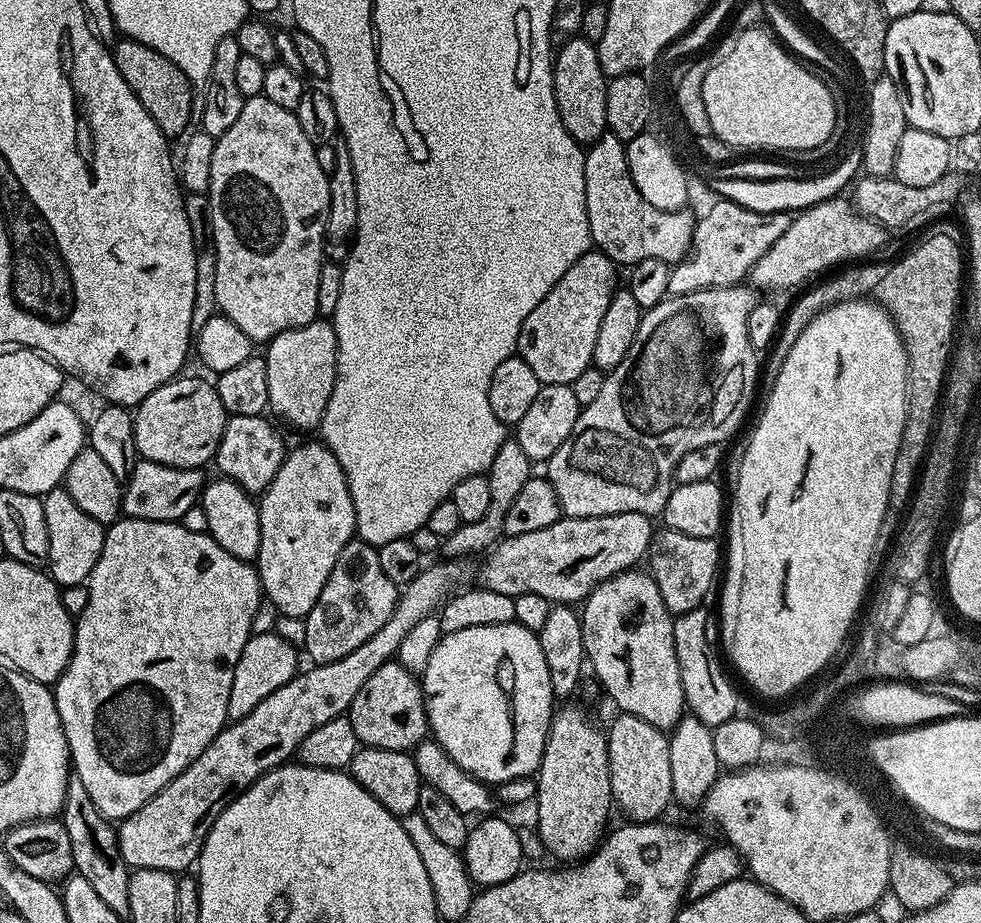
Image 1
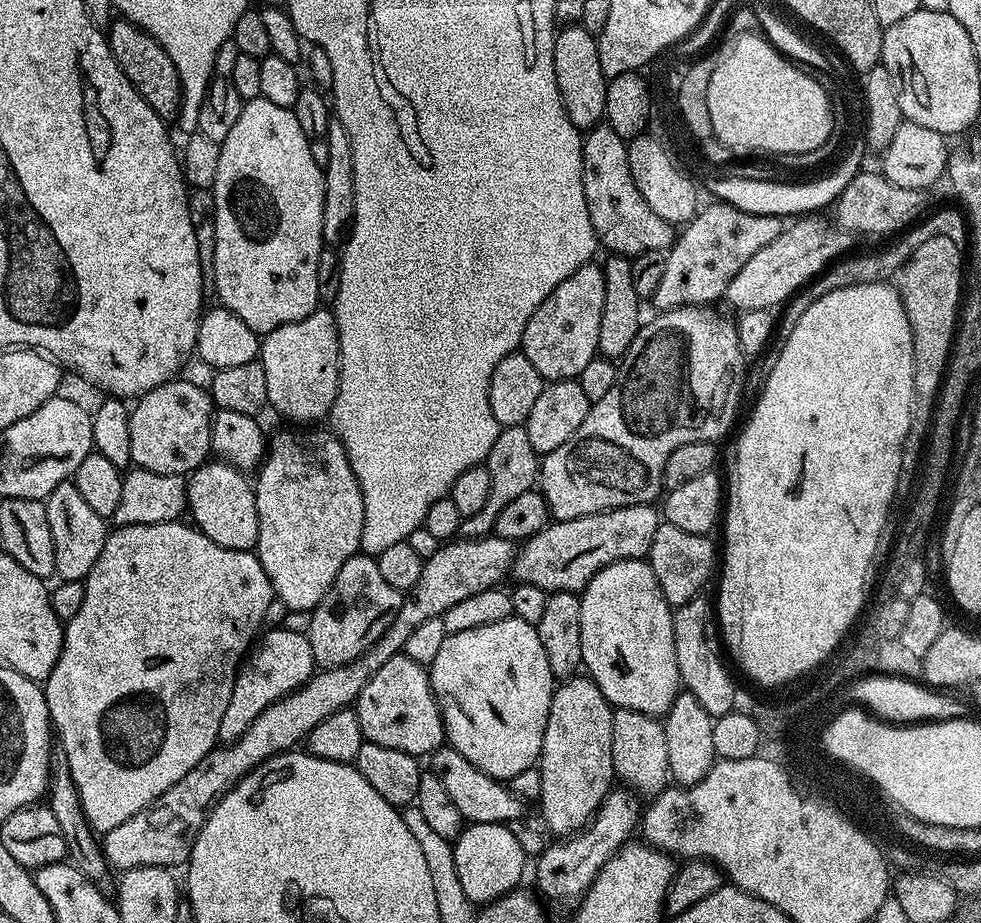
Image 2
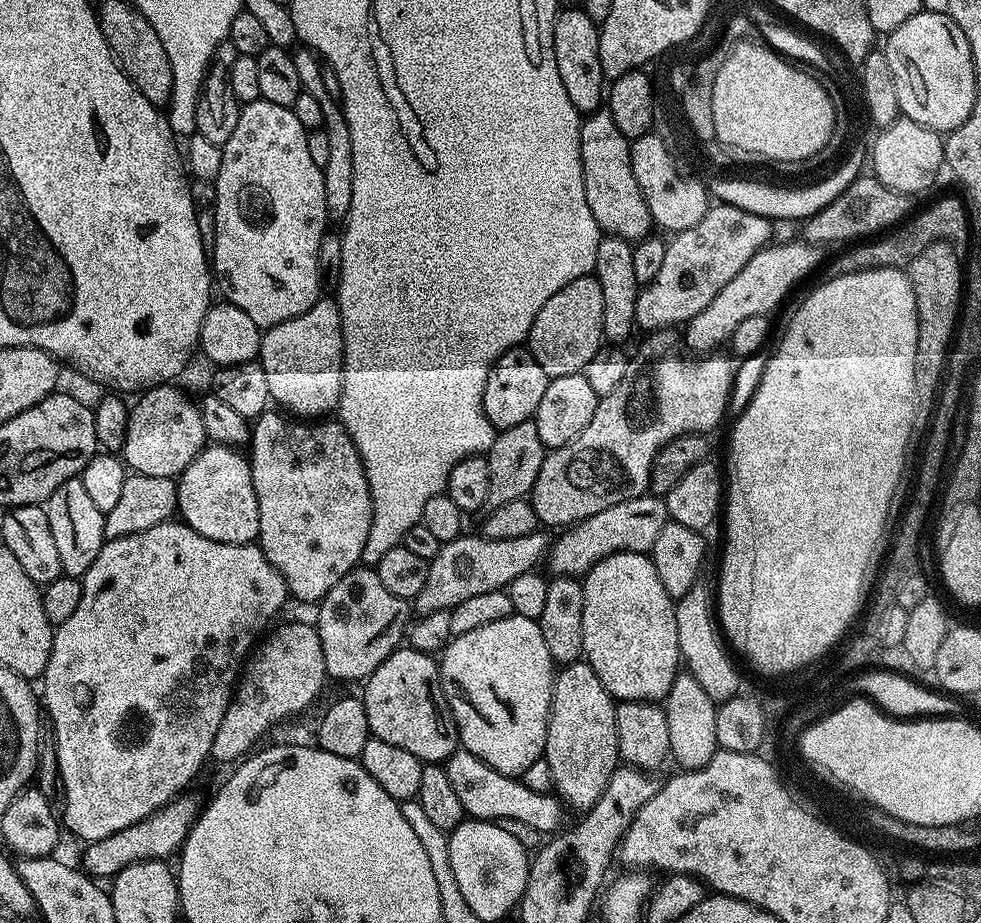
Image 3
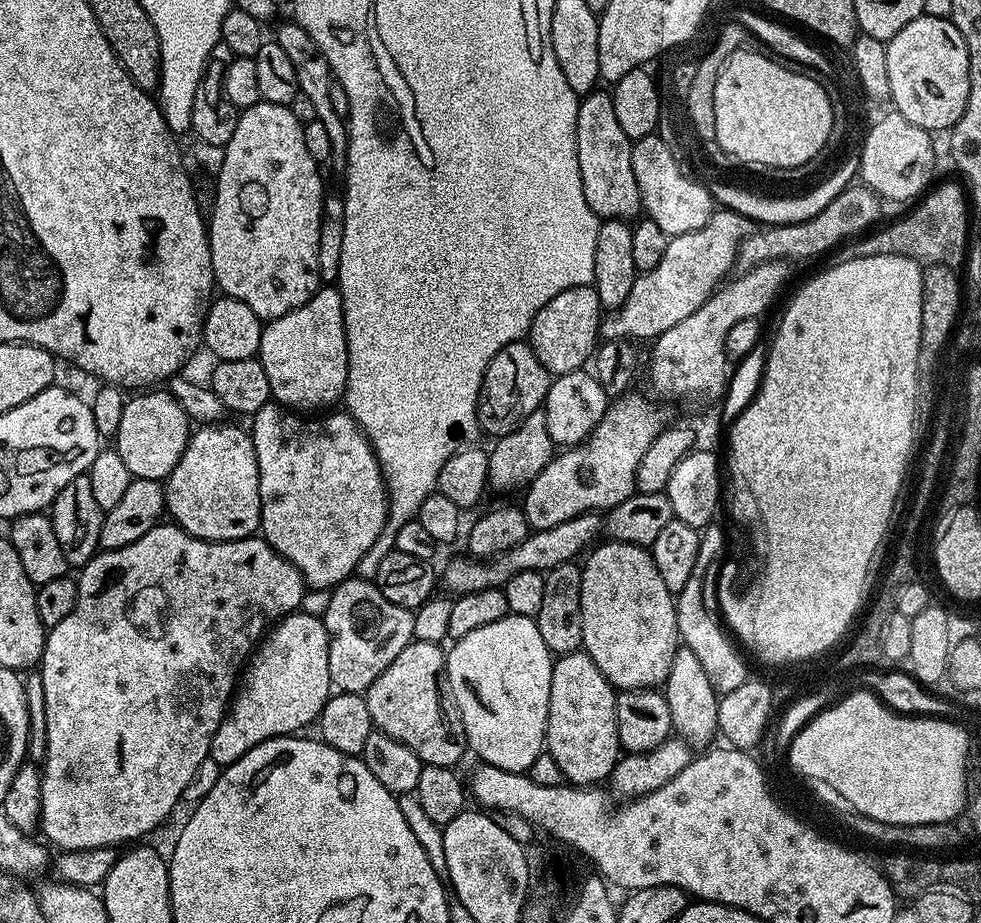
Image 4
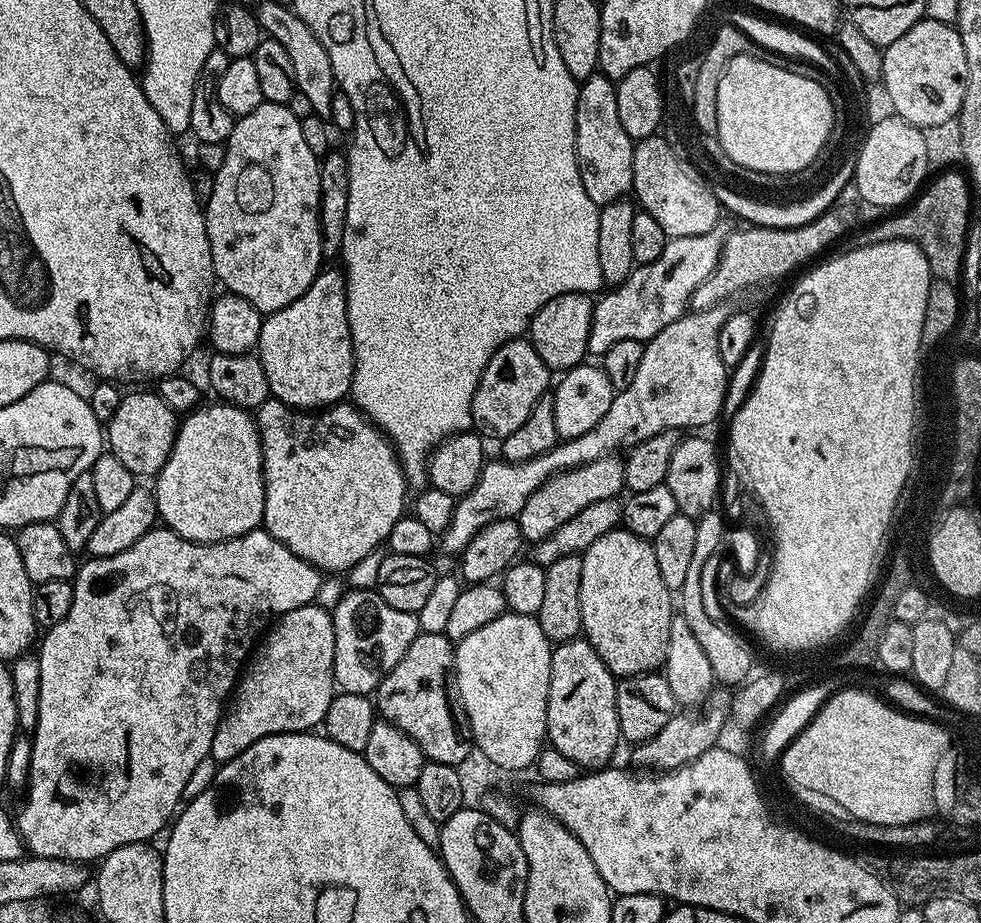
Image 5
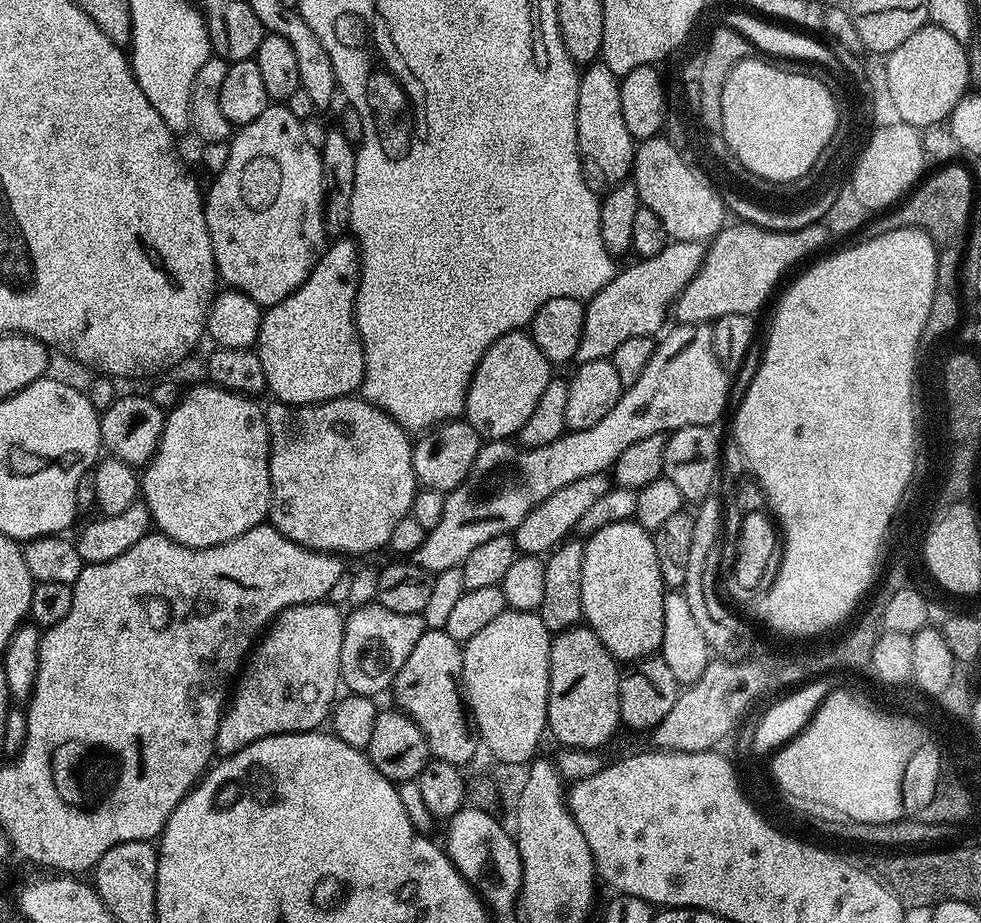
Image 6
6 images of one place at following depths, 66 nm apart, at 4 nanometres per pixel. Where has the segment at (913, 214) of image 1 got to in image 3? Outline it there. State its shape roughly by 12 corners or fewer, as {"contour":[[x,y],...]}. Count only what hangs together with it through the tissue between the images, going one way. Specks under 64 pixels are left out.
{"contour":[[860,174],[803,221],[809,244],[843,245],[897,227],[905,193]]}

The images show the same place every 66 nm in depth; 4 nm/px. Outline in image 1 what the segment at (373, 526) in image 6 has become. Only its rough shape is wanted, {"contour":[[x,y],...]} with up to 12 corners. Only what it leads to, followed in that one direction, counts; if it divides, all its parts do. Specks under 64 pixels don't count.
{"contour":[[316,438],[259,497],[254,567],[308,616],[356,536],[346,474]]}

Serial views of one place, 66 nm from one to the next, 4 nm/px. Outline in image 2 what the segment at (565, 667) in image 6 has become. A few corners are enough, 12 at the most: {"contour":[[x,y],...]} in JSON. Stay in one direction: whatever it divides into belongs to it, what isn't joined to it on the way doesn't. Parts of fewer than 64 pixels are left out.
{"contour":[[587,675],[555,685],[538,761],[553,837],[614,787],[613,711]]}

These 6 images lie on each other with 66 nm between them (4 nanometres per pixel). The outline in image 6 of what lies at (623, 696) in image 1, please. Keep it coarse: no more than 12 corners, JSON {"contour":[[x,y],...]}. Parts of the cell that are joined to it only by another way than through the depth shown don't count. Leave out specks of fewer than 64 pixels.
{"contour":[[635,519],[587,537],[582,620],[618,662],[659,653],[665,591]]}

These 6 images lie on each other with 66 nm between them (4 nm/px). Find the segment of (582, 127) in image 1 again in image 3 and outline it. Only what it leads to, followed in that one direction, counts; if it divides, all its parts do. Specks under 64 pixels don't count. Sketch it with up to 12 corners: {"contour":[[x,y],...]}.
{"contour":[[573,6],[552,27],[558,78],[577,112],[606,96],[600,29]]}

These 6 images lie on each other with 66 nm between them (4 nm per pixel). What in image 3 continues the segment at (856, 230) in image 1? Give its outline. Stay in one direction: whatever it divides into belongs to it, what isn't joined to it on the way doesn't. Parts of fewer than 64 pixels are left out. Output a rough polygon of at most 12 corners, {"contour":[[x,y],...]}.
{"contour":[[803,239],[769,243],[688,321],[708,354],[768,316],[820,264]]}

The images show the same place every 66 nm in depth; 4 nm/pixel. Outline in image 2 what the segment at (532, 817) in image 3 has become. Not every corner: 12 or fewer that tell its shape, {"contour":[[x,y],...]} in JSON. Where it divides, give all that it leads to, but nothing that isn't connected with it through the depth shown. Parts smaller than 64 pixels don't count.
{"contour":[[450,746],[430,771],[469,825],[511,825],[525,801]]}

